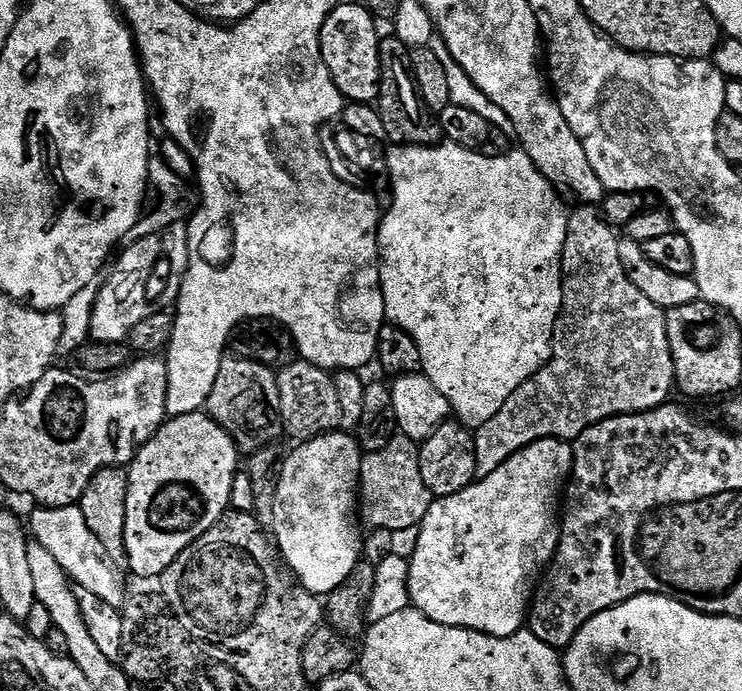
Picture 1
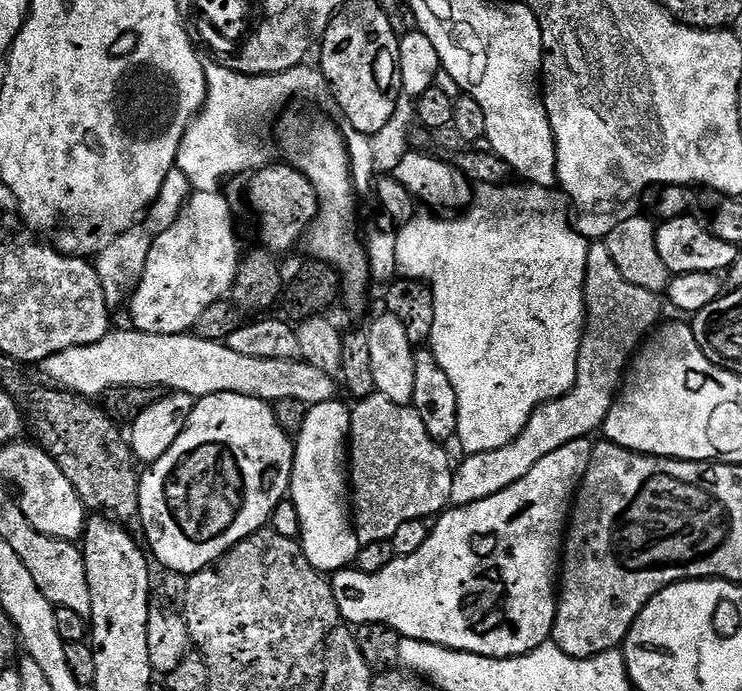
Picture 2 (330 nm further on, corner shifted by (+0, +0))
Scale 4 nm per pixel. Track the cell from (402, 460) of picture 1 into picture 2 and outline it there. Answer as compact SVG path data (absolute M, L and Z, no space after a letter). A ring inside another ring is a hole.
M379 394L367 396L355 407L351 409L352 421L348 431L352 524L361 545L391 541L394 530L398 530L402 522L427 521L428 516L439 517L449 507L454 468L451 463L448 465L447 454L436 449L439 447L430 438L417 408L395 404Z

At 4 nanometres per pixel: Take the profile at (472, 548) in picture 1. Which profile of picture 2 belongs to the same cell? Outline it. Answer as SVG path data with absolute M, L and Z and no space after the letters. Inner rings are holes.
M588 438L570 442L550 454L546 454L546 458L542 458L542 462L538 462L538 466L534 466L534 470L530 470L530 474L526 474L526 478L518 478L518 482L514 482L514 486L506 486L506 490L502 490L490 498L482 498L482 502L449 507L431 525L426 542L422 542L422 550L418 550L418 554L393 558L390 566L386 566L374 574L355 570L335 573L331 577L330 583L332 594L338 604L341 621L352 626L385 624L393 628L403 639L421 640L427 644L437 644L443 648L449 648L455 652L473 652L491 660L509 660L515 656L524 656L528 652L533 652L538 646L549 643L556 617L558 569L562 564L562 545L566 539L566 514L571 513L576 489L580 487L586 470L590 466L592 446L593 441Z

